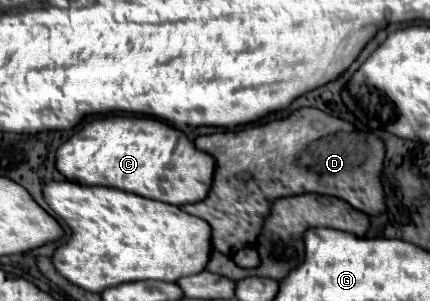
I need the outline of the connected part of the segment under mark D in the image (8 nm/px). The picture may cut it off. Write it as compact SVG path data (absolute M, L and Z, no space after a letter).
M300 108L264 126L200 136L194 144L216 160L216 168L208 196L202 202L182 206L182 210L210 224L212 248L226 256L254 246L264 216L276 198L314 192L346 200L352 208L360 208L366 214L380 214L384 210L384 190L380 184L384 142L318 108Z

